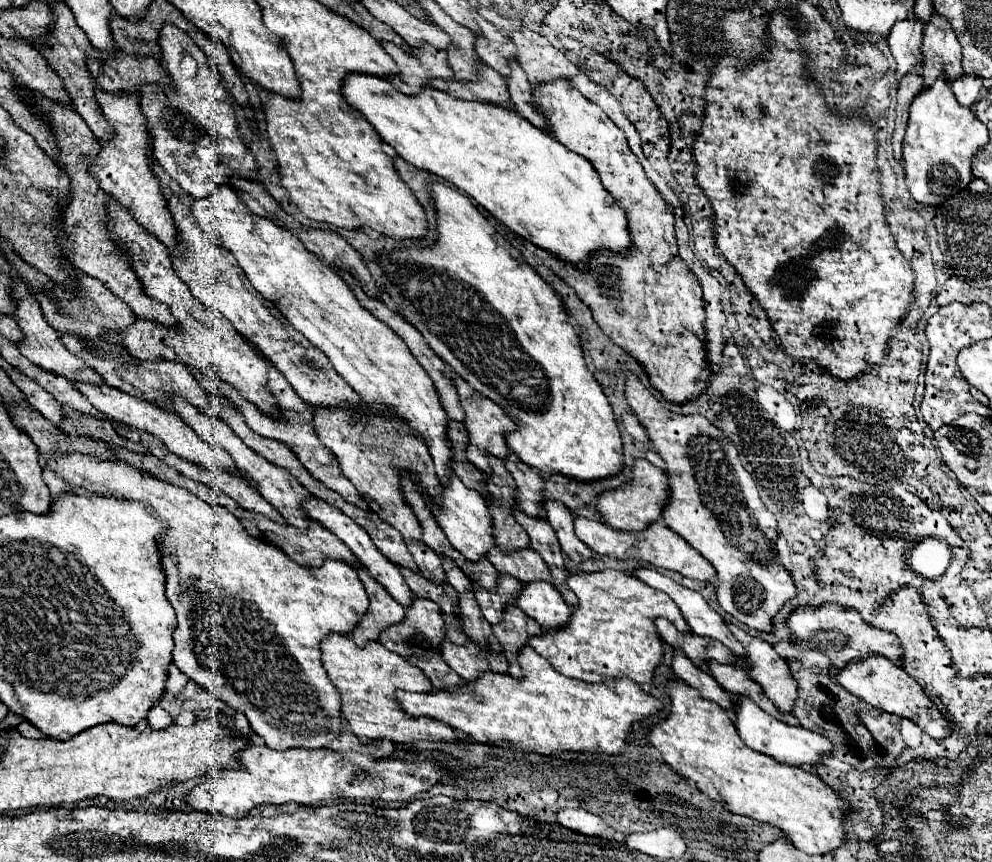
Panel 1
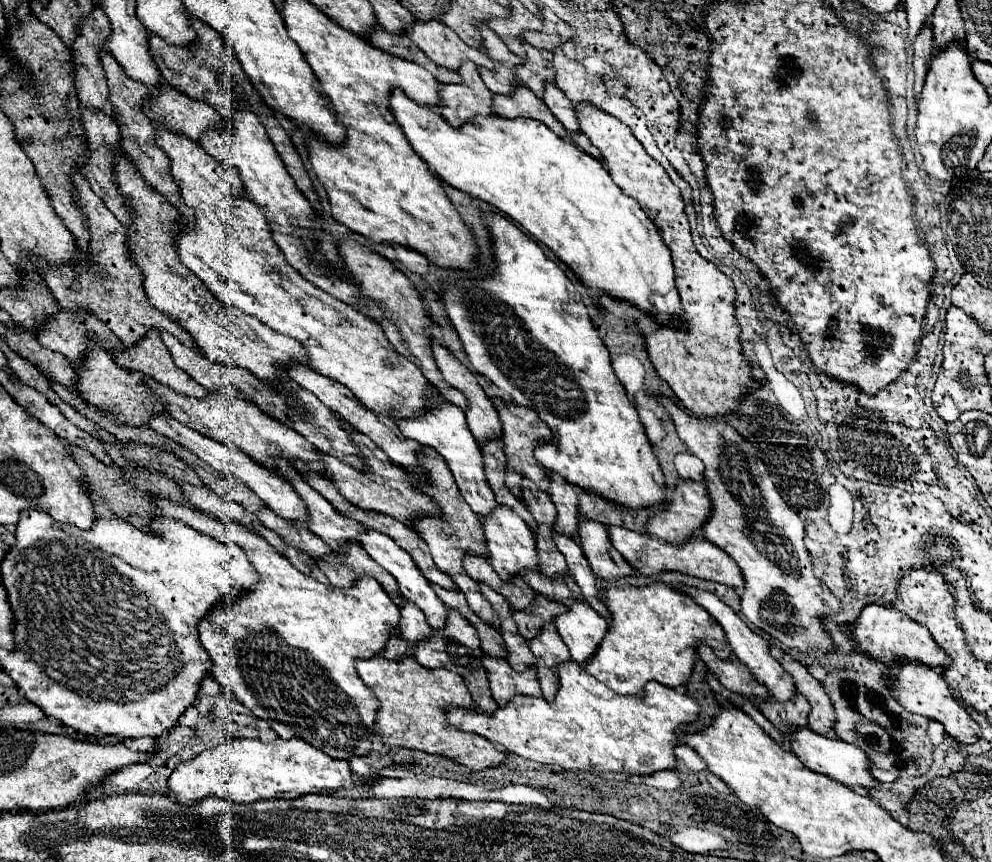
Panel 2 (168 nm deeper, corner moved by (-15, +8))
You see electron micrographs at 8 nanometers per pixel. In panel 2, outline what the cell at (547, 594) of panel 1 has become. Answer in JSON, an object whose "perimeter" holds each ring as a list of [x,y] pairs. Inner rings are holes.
{"perimeter":[[[572,601],[570,611],[556,617],[554,625],[570,649],[572,661],[578,665],[592,659],[608,631],[608,621],[584,601]]]}

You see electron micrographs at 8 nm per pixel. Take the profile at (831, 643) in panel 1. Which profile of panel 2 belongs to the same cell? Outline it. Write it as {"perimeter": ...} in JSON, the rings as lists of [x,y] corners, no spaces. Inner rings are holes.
{"perimeter":[[[866,605],[858,621],[852,625],[846,625],[844,629],[850,631],[850,635],[858,641],[860,649],[868,651],[874,659],[882,661],[884,665],[892,665],[902,659],[916,659],[932,669],[946,669],[950,665],[950,659],[940,649],[940,645],[932,639],[930,631],[900,611],[894,611],[882,605]]]}

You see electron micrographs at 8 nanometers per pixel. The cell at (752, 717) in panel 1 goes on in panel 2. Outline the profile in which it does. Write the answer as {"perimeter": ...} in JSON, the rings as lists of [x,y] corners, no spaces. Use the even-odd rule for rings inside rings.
{"perimeter":[[[802,727],[802,729],[796,729],[792,733],[792,741],[790,741],[790,747],[792,747],[792,753],[806,765],[810,767],[812,771],[816,773],[822,773],[846,787],[856,787],[856,789],[876,789],[880,787],[880,783],[872,777],[870,773],[870,759],[868,755],[856,747],[856,745],[850,745],[850,743],[844,743],[840,739],[828,739],[828,737],[822,737],[822,735],[816,735],[812,729],[808,727]]]}

